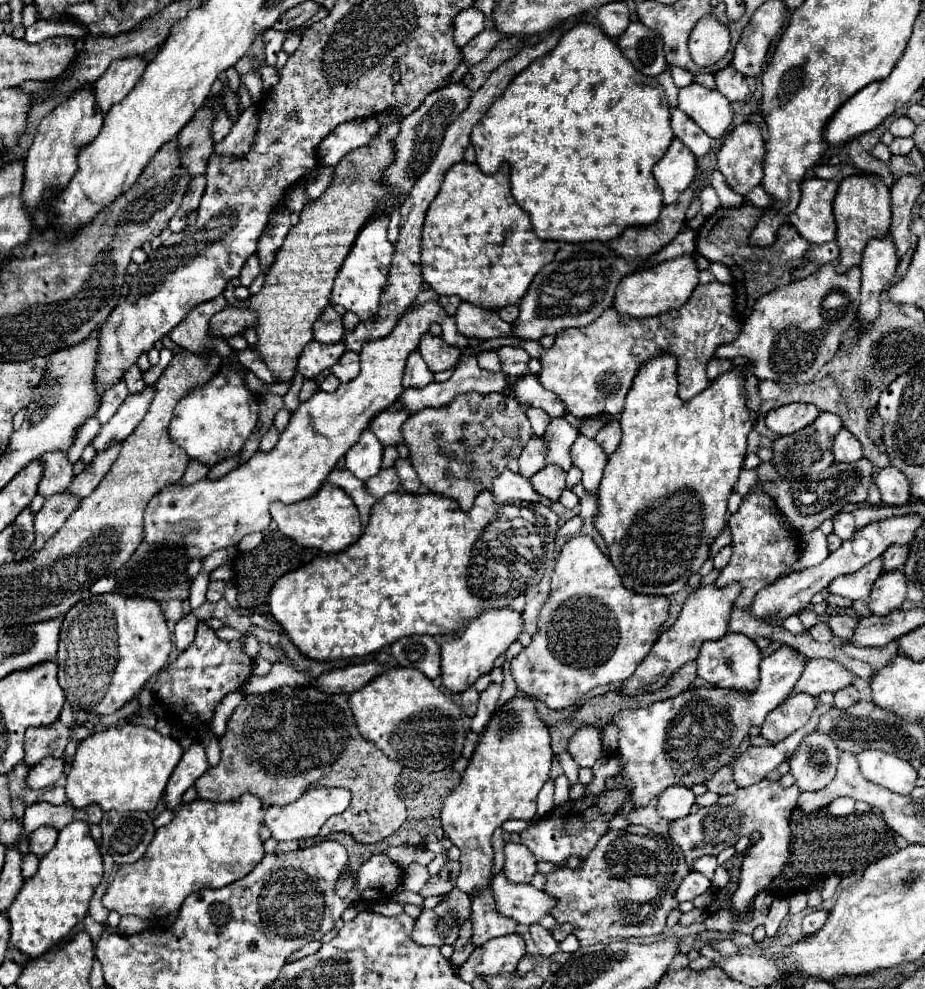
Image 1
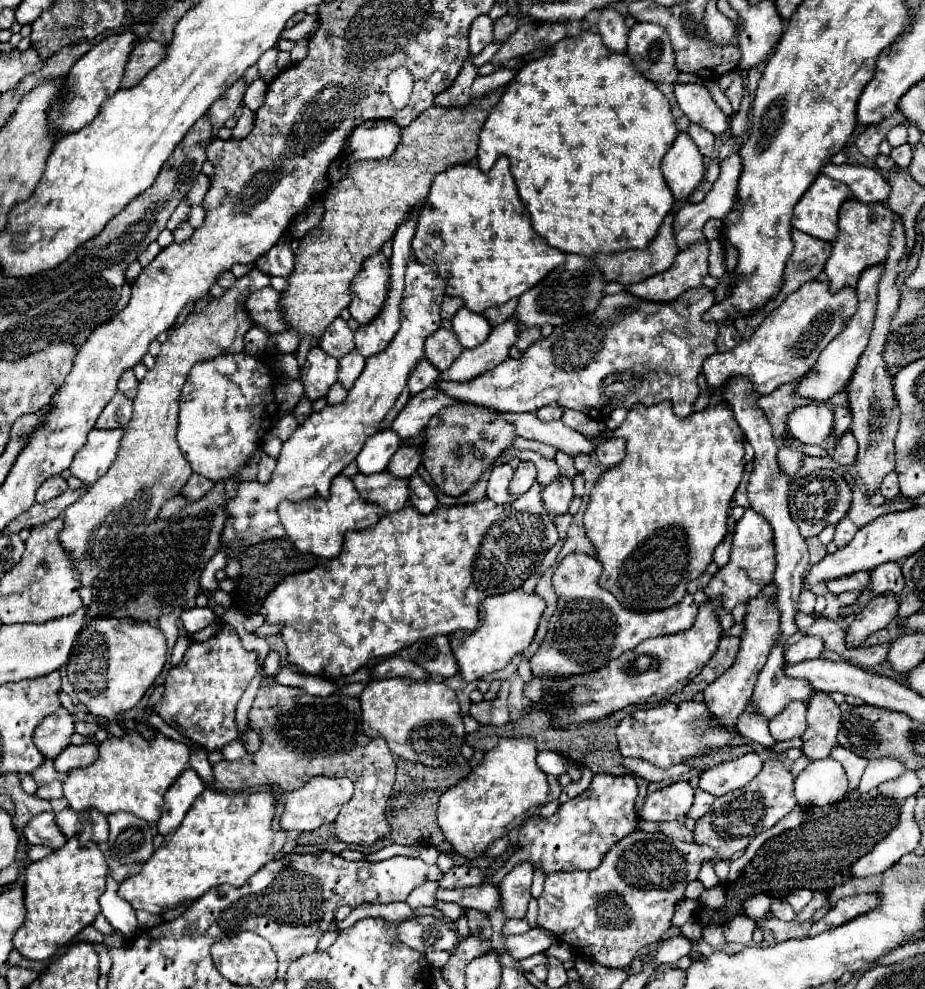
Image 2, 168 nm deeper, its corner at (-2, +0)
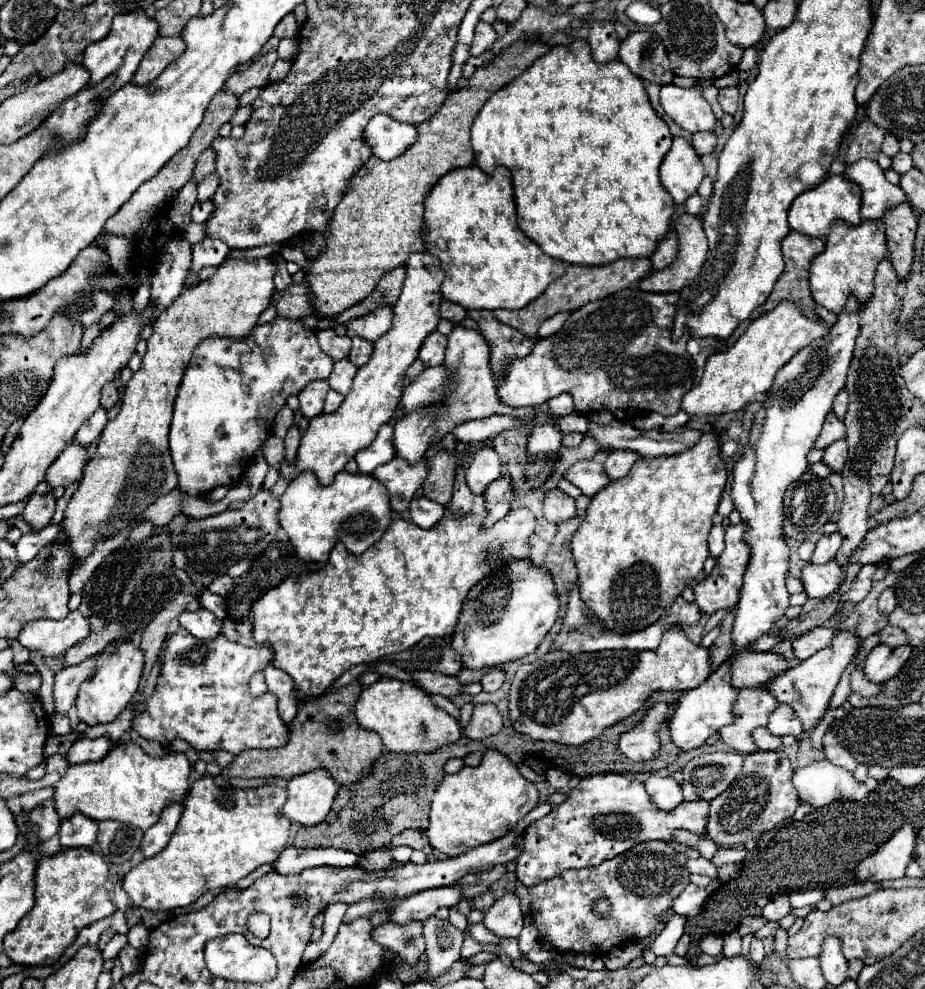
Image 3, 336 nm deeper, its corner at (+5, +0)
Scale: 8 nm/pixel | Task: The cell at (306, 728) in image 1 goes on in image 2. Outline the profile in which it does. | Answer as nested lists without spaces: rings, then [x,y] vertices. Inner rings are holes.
[[[268,682],[258,688],[258,696],[248,714],[248,722],[252,722],[252,726],[256,726],[262,734],[260,750],[256,754],[246,754],[244,758],[234,762],[220,760],[218,764],[214,764],[212,770],[216,778],[216,790],[242,790],[252,786],[278,784],[284,792],[288,792],[304,786],[312,776],[348,776],[354,782],[354,796],[348,800],[348,804],[342,806],[334,822],[338,838],[346,844],[374,844],[378,838],[390,834],[390,826],[386,822],[386,804],[392,794],[396,764],[384,738],[368,738],[364,734],[358,698],[338,694],[316,698],[300,688],[288,688],[276,682]]]

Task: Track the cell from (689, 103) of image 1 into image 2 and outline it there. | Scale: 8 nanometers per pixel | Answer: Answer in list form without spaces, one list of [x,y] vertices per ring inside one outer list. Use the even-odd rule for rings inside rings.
[[[674,84],[674,96],[690,122],[712,134],[722,134],[728,128],[726,114],[714,104],[710,90],[704,84]]]

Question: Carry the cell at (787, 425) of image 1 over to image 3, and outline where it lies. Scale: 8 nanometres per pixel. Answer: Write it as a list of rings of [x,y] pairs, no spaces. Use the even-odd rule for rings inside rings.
[[[831,412],[825,418],[825,424],[823,424],[823,430],[815,442],[815,448],[827,448],[831,442],[835,442],[839,438],[845,438],[845,424]]]

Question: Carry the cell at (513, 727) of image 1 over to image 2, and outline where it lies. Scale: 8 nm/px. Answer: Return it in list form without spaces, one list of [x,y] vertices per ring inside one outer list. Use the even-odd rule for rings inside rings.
[[[502,738],[484,754],[472,774],[440,796],[438,826],[444,840],[464,858],[480,858],[496,840],[522,824],[532,810],[538,810],[548,796],[546,774],[536,764],[536,744],[532,738]]]

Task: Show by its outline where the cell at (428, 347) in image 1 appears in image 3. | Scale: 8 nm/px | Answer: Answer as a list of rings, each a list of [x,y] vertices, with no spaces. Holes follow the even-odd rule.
[[[435,330],[421,344],[419,358],[425,366],[437,366],[445,360],[445,348],[447,348],[447,338]]]

